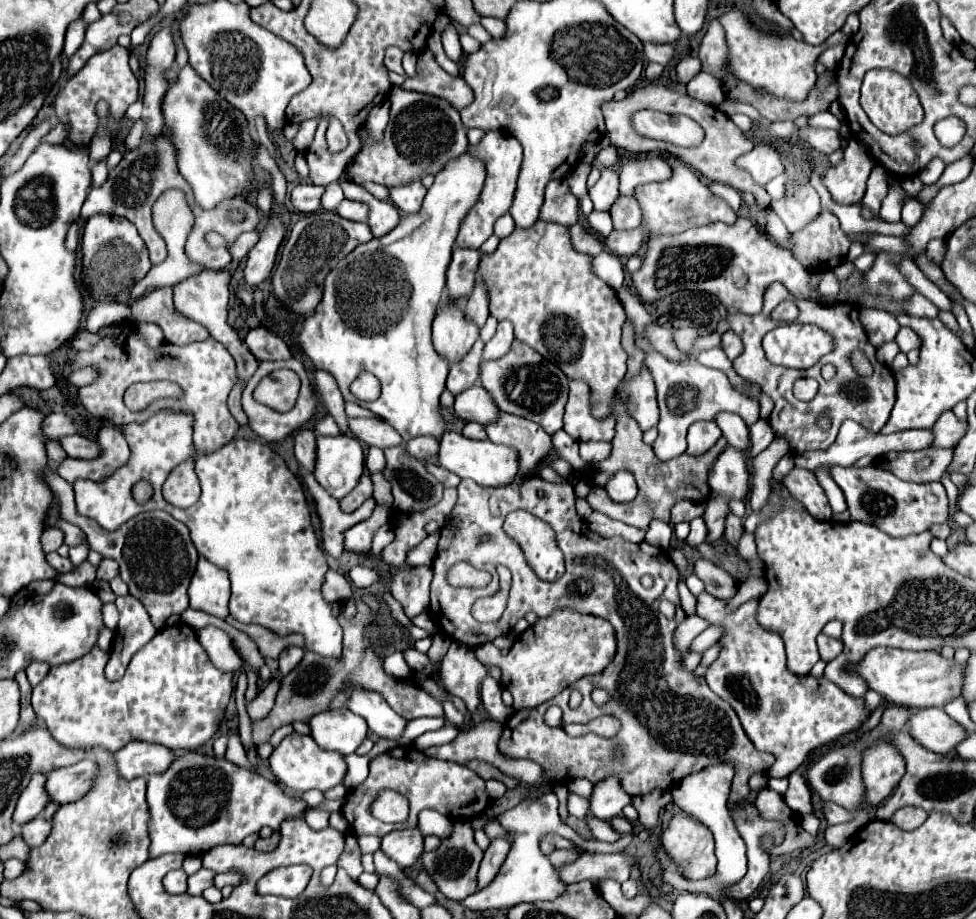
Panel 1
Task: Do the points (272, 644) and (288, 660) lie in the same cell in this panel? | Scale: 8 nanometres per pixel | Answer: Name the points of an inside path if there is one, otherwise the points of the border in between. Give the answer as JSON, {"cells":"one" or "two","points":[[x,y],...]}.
{"cells":"two","points":[[279,660],[282,652],[285,649],[289,648],[290,646],[301,647],[301,649],[304,649]]}

